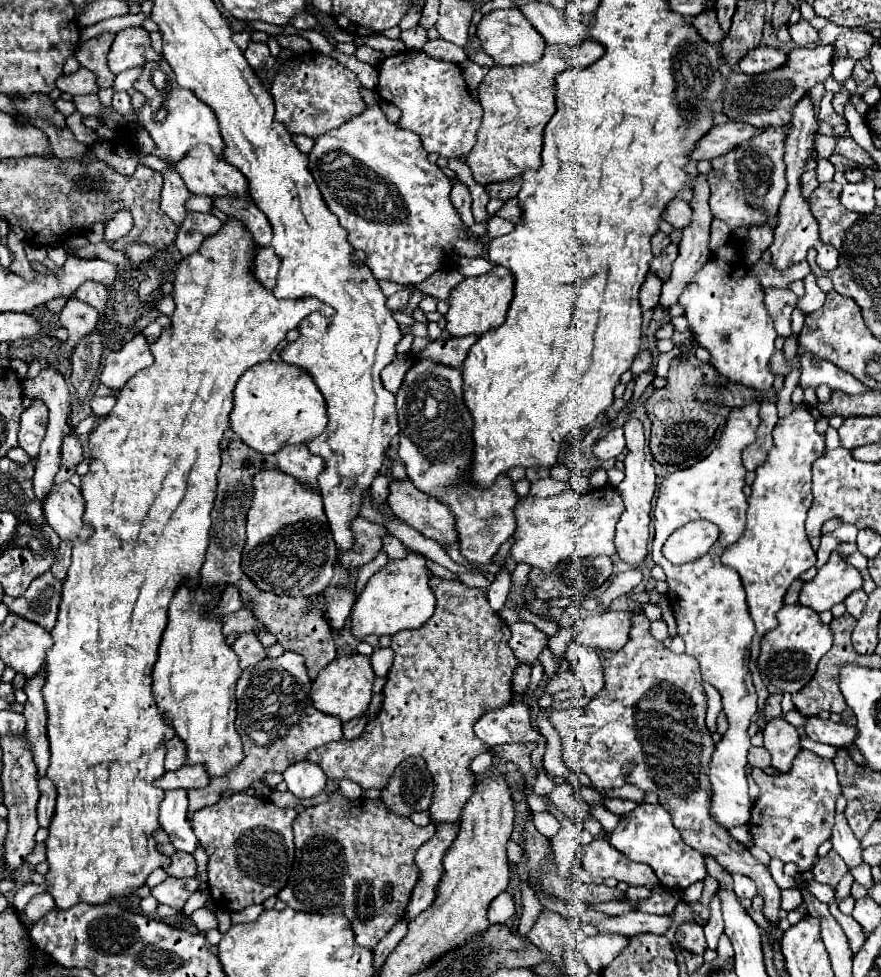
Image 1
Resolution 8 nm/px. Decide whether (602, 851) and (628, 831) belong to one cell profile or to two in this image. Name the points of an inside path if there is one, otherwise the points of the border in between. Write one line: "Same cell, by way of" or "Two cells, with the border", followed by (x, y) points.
Two cells, with the border (608, 837), (609, 843), (616, 850), (620, 850), (622, 854), (625, 854), (634, 862), (648, 864), (649, 867), (652, 867), (658, 878)

